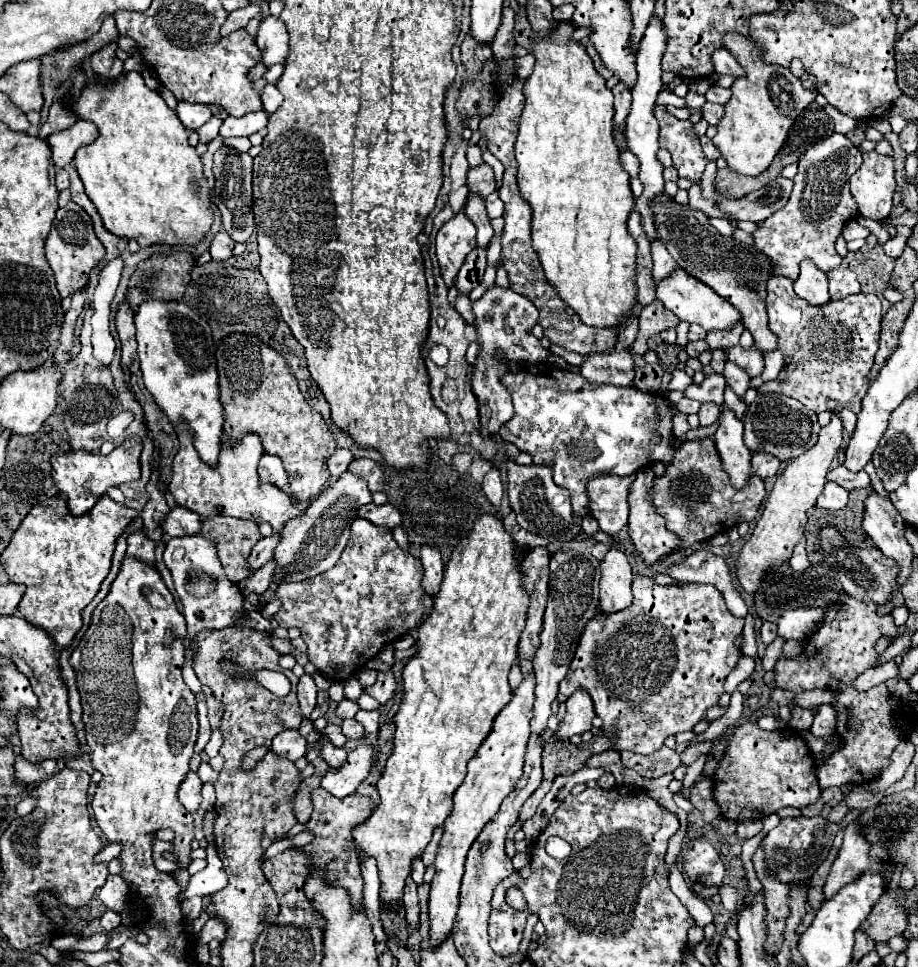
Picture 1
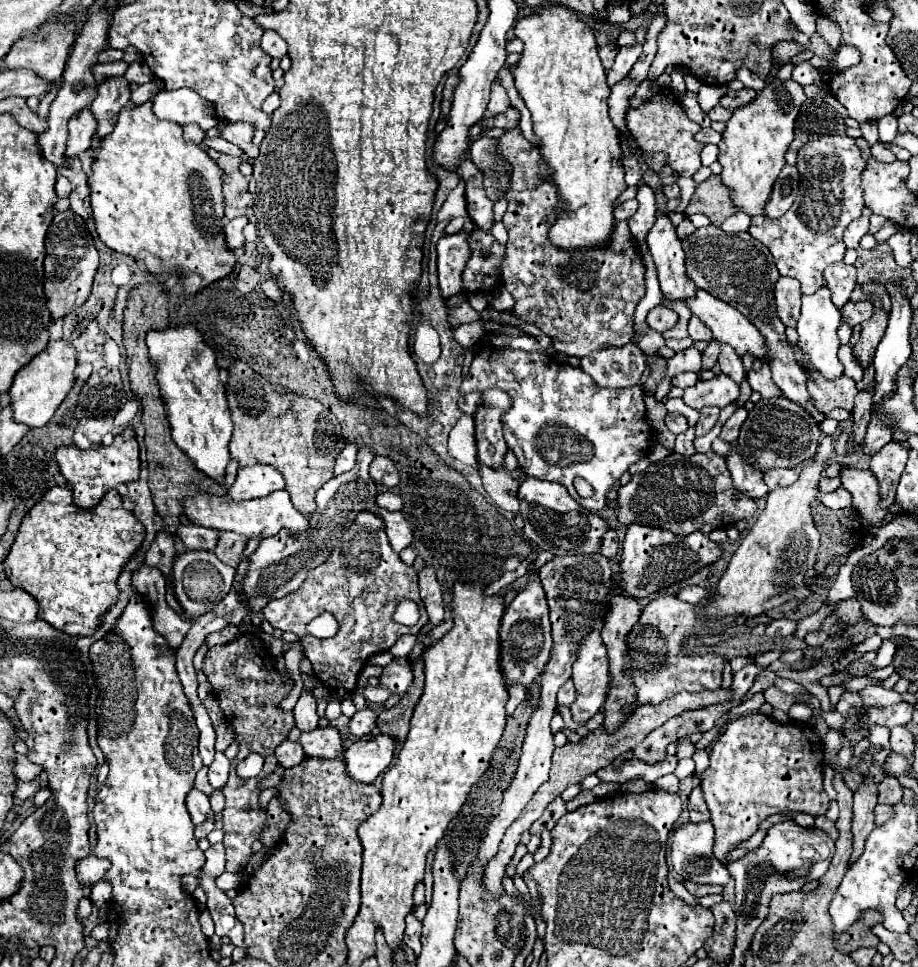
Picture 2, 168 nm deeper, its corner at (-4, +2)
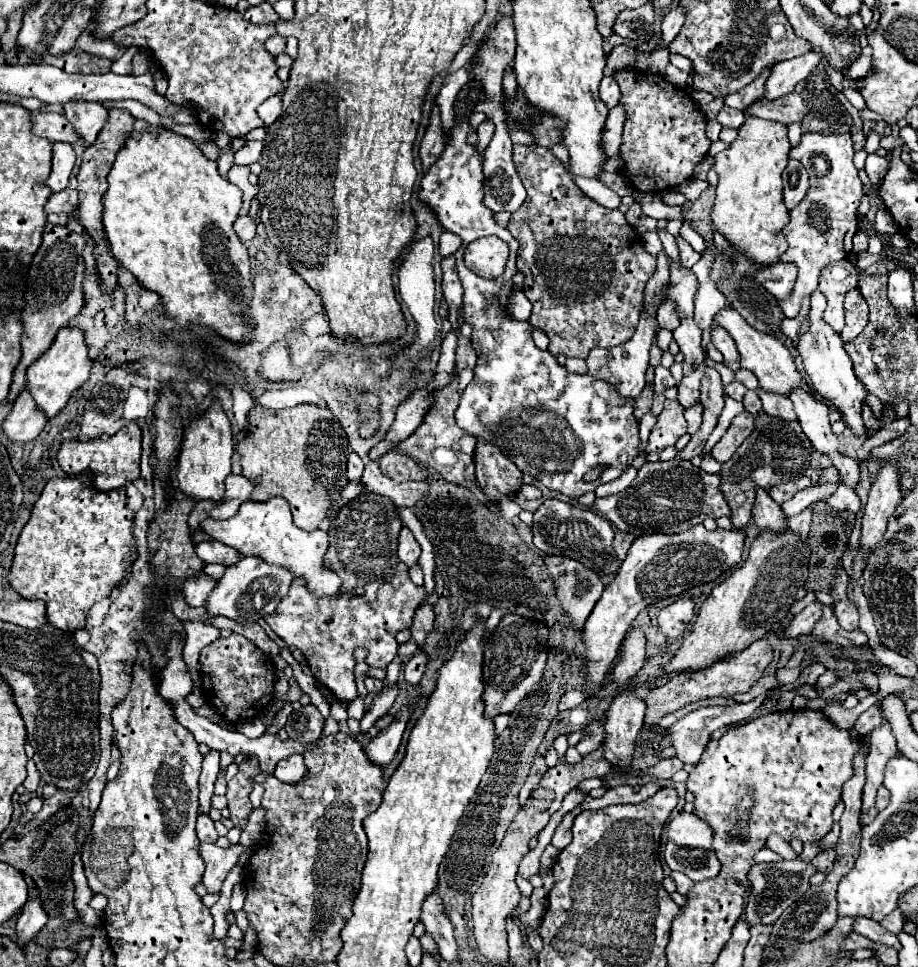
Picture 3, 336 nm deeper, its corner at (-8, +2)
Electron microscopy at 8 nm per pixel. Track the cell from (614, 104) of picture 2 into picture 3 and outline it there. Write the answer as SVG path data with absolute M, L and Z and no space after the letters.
M619 102L615 108L609 110L609 118L607 118L607 124L605 124L605 130L603 130L603 148L609 154L609 158L619 154L623 124L625 124L625 108Z

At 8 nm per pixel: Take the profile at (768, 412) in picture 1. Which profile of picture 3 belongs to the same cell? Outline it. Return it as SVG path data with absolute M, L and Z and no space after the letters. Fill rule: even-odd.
M759 414L755 418L755 430L749 434L749 438L737 448L737 452L727 460L721 468L723 478L723 492L731 504L731 522L737 530L745 530L747 522L751 518L751 506L755 500L755 486L769 488L793 478L799 478L805 474L805 470L811 466L811 454L813 444L803 436L801 424L797 420L787 422L779 416ZM749 476L753 478L755 486L749 488Z

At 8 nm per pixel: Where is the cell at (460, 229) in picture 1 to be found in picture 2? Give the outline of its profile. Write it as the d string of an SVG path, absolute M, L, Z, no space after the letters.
M467 230L451 236L441 236L437 242L437 274L439 274L439 290L447 300L461 292L461 272L469 258L469 242Z

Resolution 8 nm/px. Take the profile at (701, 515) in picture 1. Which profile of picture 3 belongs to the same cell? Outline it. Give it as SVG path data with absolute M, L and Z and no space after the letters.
M681 458L667 462L645 462L629 488L607 498L597 498L593 506L619 530L635 536L655 532L677 534L689 530L691 526L703 524L705 518L719 520L721 516L731 516L729 502L721 492L721 476L707 474L705 470L695 468L689 460Z

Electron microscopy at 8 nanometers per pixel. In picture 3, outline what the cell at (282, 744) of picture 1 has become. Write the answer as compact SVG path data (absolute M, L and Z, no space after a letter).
M293 754L287 760L279 760L275 772L273 772L281 782L299 782L305 776L305 764L301 754Z

